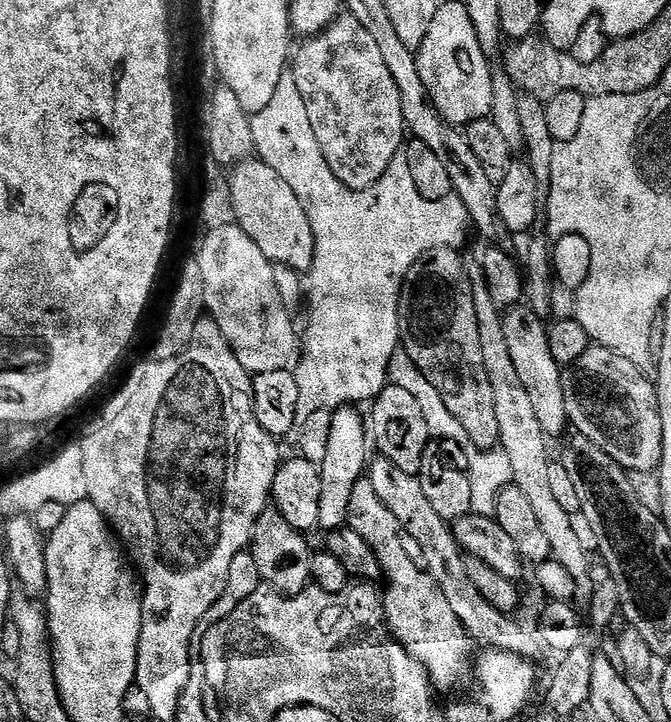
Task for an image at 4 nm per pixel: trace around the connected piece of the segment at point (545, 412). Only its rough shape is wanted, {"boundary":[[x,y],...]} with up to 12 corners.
{"boundary":[[503,313],[506,347],[545,436],[569,427],[545,317]]}

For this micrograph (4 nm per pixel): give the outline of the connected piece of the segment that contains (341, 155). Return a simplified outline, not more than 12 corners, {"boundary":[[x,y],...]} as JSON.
{"boundary":[[337,15],[291,53],[334,178],[368,188],[406,144],[378,42]]}

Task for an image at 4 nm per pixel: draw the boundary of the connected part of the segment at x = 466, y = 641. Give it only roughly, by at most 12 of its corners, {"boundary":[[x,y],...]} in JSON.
{"boundary":[[367,478],[347,527],[380,563],[388,631],[450,691],[474,641]]}

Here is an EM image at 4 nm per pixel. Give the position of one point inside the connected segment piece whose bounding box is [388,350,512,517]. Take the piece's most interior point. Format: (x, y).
(489, 471)

